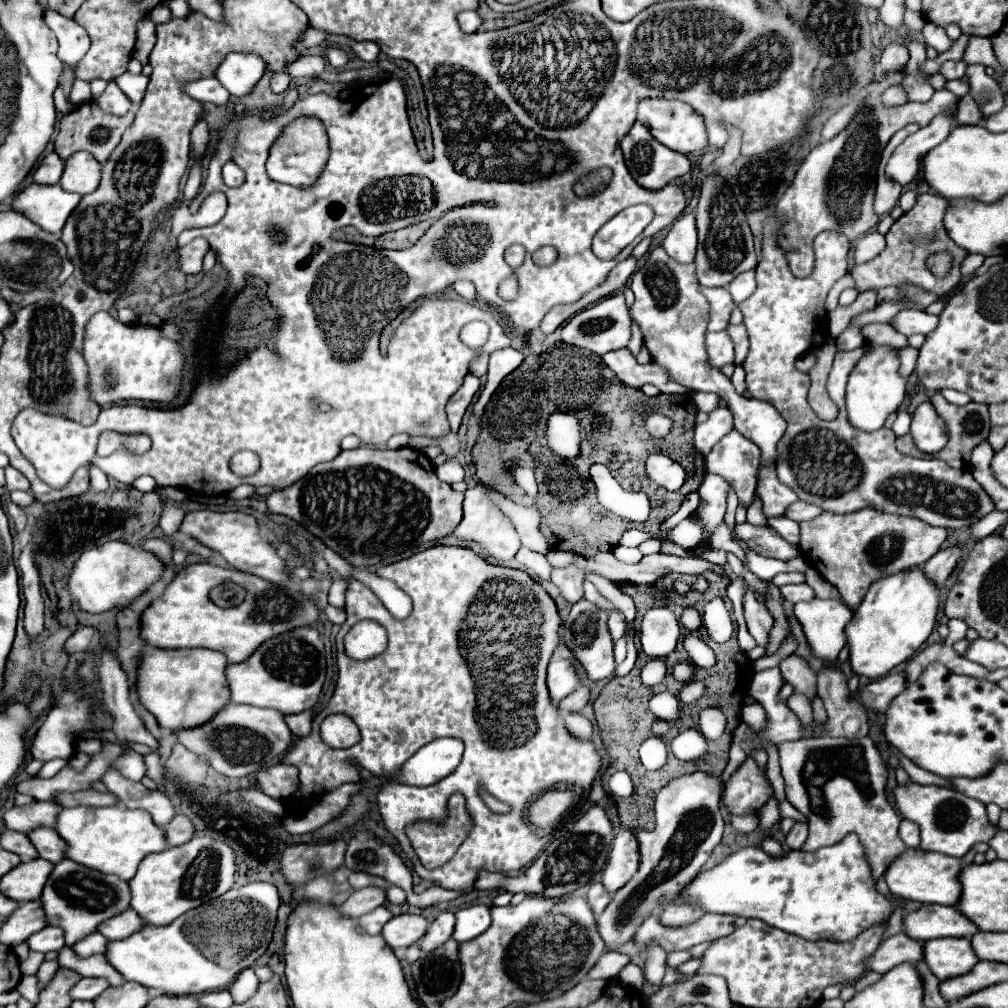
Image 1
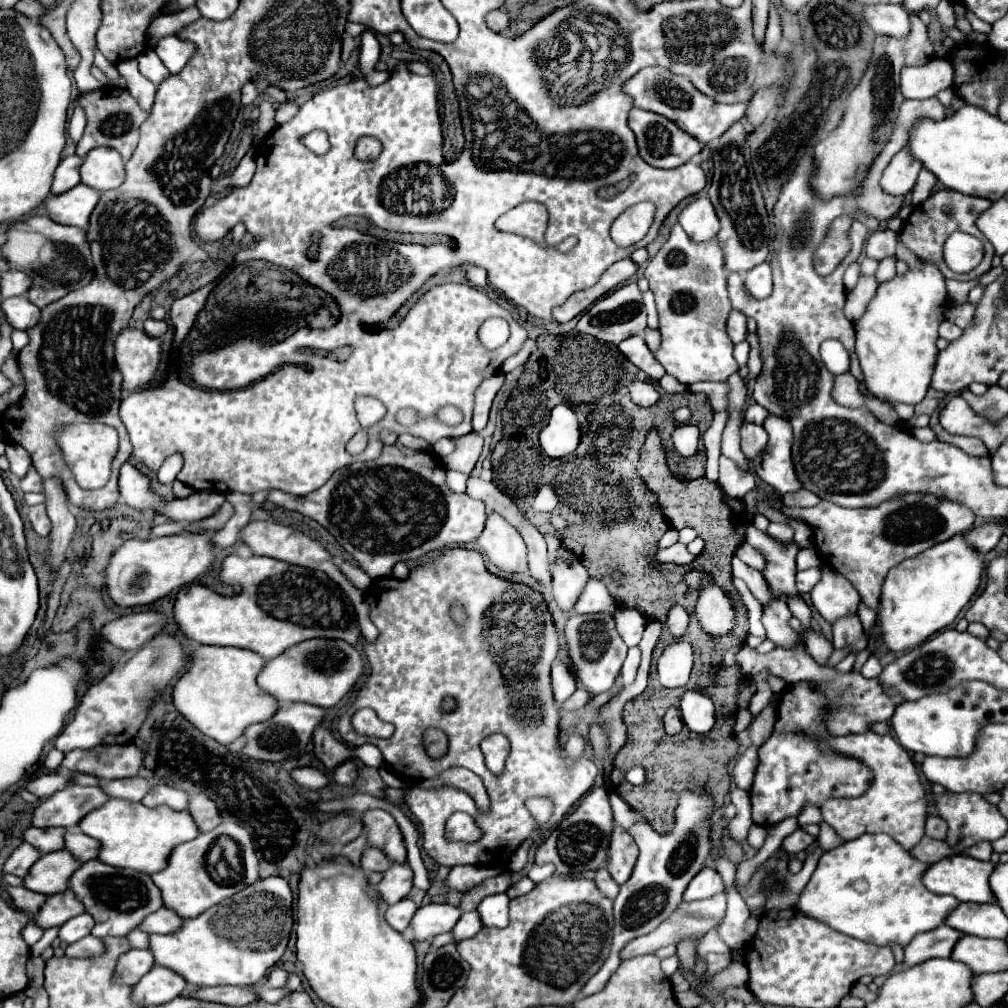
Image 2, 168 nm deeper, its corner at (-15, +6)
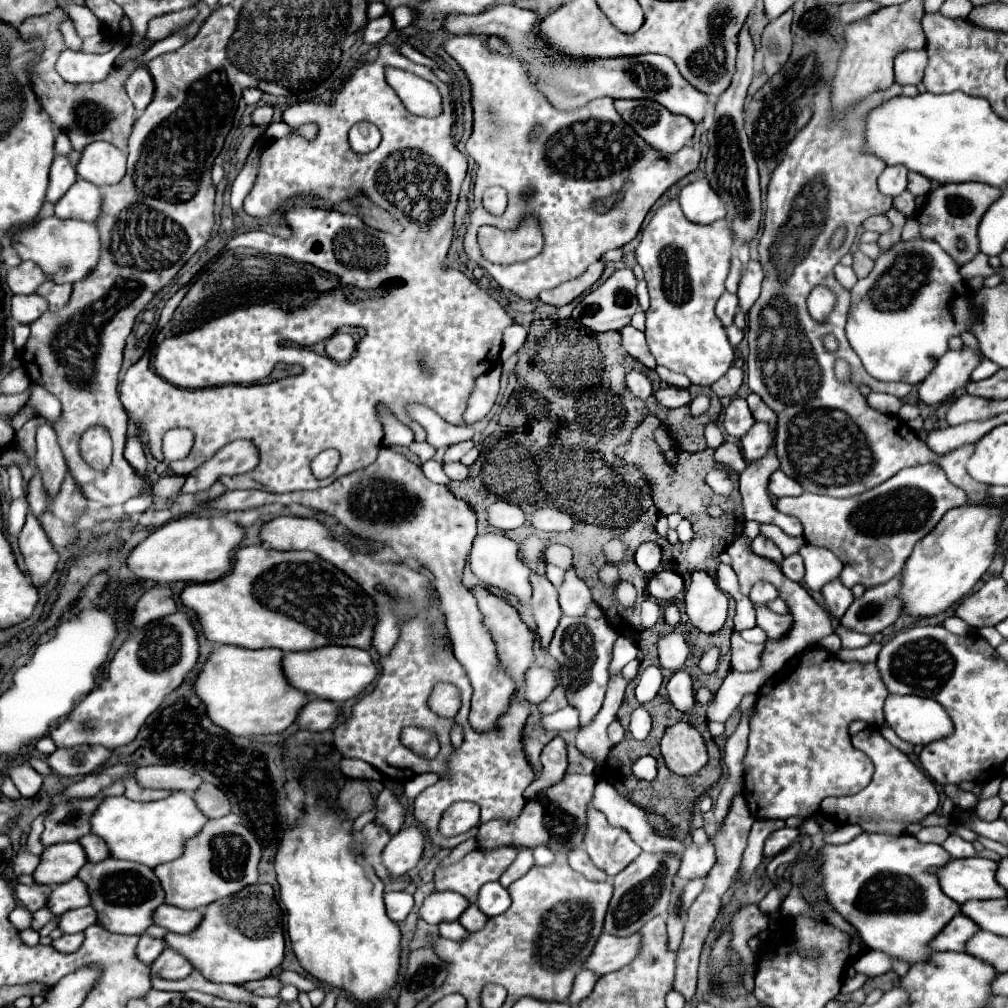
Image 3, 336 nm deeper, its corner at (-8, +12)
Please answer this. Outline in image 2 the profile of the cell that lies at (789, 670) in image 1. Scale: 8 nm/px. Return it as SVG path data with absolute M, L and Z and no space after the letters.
M777 599L763 609L763 625L767 629L767 639L771 639L777 647L797 649L801 647L799 635L789 625L789 619L791 619L791 611L783 599Z

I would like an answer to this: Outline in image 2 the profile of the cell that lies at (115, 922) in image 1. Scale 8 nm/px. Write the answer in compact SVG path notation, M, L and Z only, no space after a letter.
M161 907L159 911L147 915L141 923L139 923L139 931L145 931L145 933L173 933L181 927L183 919L179 915L175 915L175 911L167 909L167 907Z

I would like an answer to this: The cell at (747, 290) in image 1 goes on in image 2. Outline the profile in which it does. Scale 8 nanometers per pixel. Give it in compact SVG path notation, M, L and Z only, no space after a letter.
M761 263L761 265L753 267L745 275L745 285L753 297L757 297L757 299L769 297L771 295L771 267L769 267L769 263Z

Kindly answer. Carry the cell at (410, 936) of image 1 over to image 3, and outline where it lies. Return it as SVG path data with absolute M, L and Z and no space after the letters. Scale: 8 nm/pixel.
M442 891L442 893L432 893L422 909L420 915L426 923L438 925L444 921L458 921L458 917L470 907L468 901L464 901L464 897L456 891Z

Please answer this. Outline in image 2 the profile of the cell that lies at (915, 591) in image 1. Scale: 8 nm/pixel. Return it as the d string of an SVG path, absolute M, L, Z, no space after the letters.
M963 535L951 537L947 543L939 543L893 567L885 577L877 609L879 637L887 651L913 649L951 625L975 595L983 567L983 557L963 541Z

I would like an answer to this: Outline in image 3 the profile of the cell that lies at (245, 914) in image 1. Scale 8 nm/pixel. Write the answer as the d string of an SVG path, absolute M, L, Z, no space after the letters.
M252 885L232 897L224 897L204 911L204 921L196 933L164 937L166 945L184 953L194 969L216 983L242 985L256 979L270 977L284 961L284 931L282 911L274 899L270 885Z

